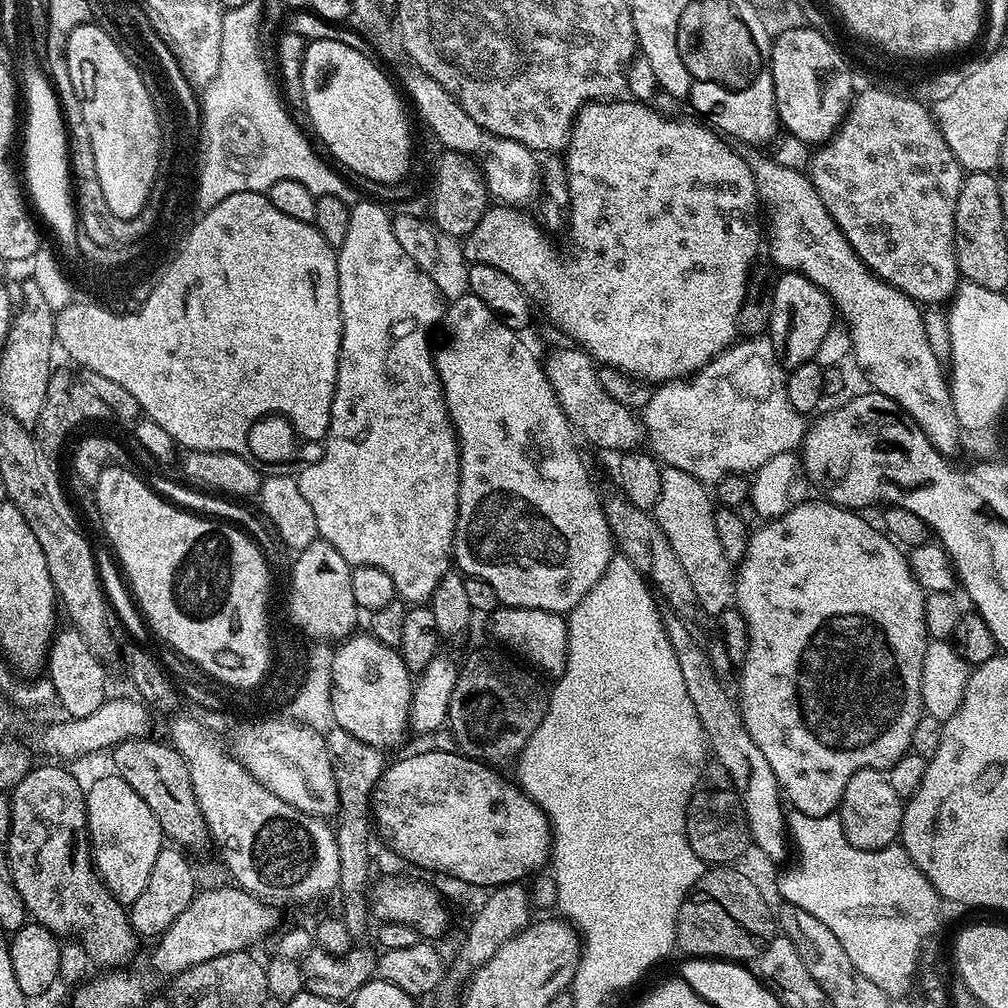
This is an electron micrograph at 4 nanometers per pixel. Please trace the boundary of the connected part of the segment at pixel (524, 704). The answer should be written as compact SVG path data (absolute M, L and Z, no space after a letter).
M484 648L474 653L464 668L462 664L449 700L447 717L457 749L471 760L479 760L489 766L515 761L530 734L538 730L548 709L548 696L531 676L533 673L523 672L515 659L500 652Z

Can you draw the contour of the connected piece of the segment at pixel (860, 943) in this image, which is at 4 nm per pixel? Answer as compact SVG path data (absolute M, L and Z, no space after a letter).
M792 810L787 813L786 827L790 833L791 843L794 845L796 861L781 874L780 881L776 884L777 890L780 891L781 897L779 899L783 903L793 904L802 910L806 910L806 914L814 914L814 918L818 918L818 922L826 922L826 926L830 926L830 930L834 930L834 938L838 938L838 942L842 942L846 954L850 954L850 962L854 962L854 966L858 966L858 970L862 974L866 974L866 978L870 978L870 982L874 982L874 986L878 986L878 990L882 990L887 996L893 998L907 997L911 993L908 991L914 988L914 977L918 972L918 961L926 944L924 939L940 924L940 904L942 905L940 893L928 881L926 874L922 874L922 870L918 870L918 866L912 861L903 844L897 842L878 850L862 850L858 846L851 844L846 838L839 815L811 816L810 814Z

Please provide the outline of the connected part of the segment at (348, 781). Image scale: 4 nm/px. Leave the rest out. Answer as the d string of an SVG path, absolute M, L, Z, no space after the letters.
M335 726L330 728L324 737L338 792L338 808L334 818L341 866L336 889L338 898L340 902L365 898L368 896L369 882L371 881L370 868L383 846L371 822L372 791L380 780L388 760L384 758L385 753L381 749L354 738L352 734L341 728Z

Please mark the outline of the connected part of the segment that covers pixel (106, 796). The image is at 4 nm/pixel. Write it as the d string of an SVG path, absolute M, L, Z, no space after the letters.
M100 776L86 788L88 802L88 839L92 842L92 858L96 871L119 904L131 906L146 890L150 870L158 854L166 847L164 831L160 829L154 810L138 798L138 790L122 777Z

